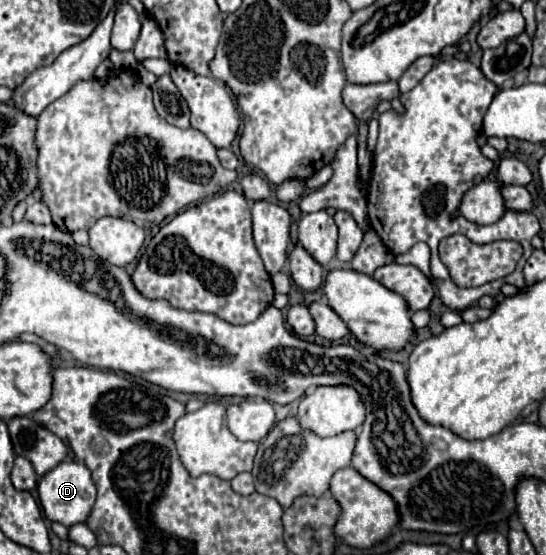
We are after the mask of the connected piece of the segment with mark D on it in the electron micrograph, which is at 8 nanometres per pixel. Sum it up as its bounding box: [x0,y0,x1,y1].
[37,460,95,526]

